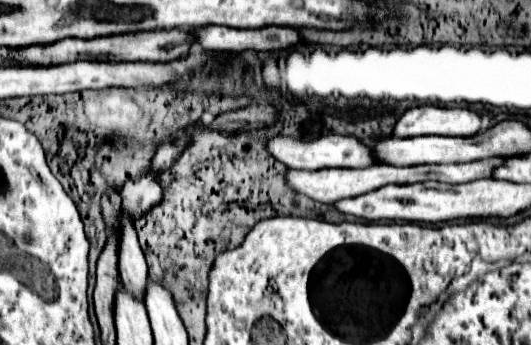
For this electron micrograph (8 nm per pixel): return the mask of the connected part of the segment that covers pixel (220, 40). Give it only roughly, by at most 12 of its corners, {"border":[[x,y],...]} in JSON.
{"border":[[290,27],[192,29],[202,49],[280,51],[302,43]]}

